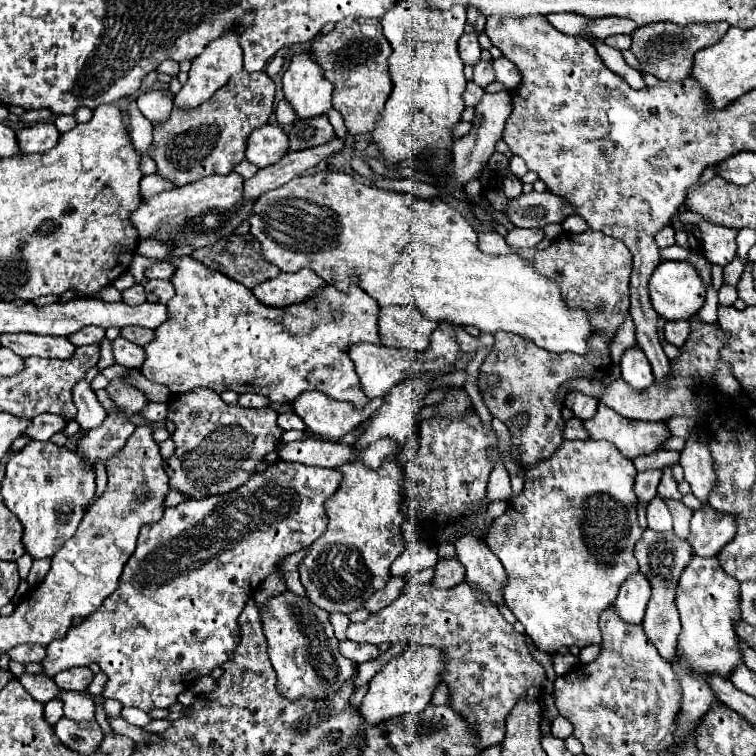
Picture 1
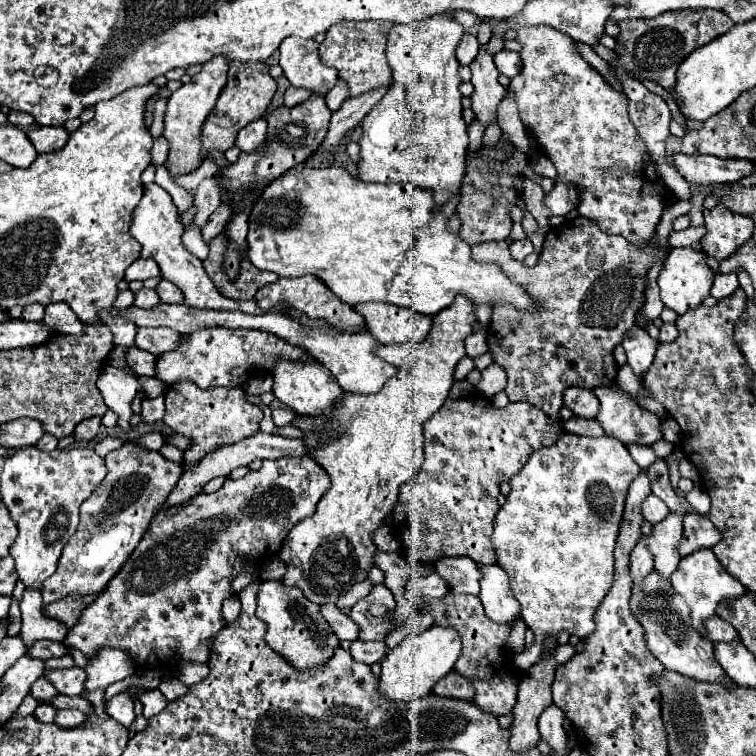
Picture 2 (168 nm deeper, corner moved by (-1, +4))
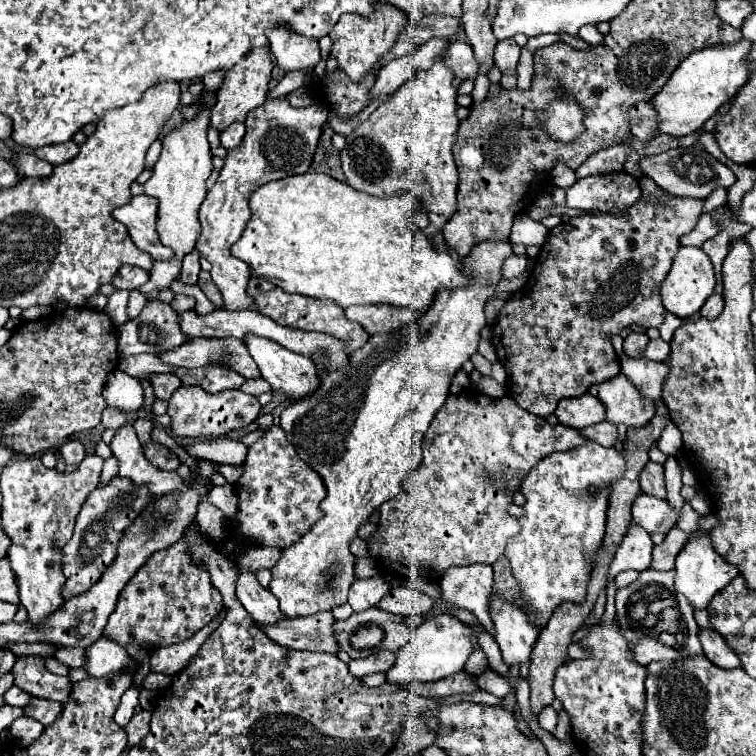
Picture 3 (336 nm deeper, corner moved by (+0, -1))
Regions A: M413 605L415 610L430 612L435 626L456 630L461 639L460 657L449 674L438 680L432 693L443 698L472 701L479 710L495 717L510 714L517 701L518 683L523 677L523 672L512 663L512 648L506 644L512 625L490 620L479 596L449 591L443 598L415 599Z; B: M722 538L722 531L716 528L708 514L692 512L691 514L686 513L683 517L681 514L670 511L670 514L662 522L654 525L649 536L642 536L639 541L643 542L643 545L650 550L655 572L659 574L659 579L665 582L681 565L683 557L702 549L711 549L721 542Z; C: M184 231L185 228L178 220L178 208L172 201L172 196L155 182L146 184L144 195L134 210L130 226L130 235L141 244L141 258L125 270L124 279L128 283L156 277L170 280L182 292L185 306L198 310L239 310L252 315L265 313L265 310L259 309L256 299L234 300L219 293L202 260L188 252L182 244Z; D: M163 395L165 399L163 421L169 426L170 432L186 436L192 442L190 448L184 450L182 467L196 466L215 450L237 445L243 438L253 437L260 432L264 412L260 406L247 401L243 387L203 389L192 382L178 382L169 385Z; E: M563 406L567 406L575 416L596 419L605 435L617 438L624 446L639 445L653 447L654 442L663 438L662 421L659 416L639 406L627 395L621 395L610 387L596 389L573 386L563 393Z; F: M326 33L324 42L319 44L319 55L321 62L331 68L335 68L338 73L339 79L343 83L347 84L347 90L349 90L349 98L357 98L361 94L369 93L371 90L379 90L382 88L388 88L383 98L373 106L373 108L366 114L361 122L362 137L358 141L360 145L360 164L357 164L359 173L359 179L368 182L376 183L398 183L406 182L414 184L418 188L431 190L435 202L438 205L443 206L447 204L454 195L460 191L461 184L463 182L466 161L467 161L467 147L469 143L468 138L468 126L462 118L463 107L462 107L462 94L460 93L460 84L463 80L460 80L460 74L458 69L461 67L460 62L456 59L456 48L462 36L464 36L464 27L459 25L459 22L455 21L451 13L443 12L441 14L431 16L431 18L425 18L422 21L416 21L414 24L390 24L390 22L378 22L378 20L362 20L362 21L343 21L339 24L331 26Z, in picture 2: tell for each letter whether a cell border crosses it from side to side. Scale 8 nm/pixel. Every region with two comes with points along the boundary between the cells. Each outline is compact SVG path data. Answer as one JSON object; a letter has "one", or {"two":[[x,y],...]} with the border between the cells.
{"A":{"two":[[452,669],[459,673],[473,688],[474,692],[471,700]]},"B":{"two":[[683,517],[683,531],[680,540],[680,555],[682,557]]},"C":{"two":[[141,258],[148,257],[153,259],[157,263],[161,276]]},"D":"one","E":{"two":[[592,389],[591,391],[599,402],[595,418]]},"F":{"two":[[392,26],[388,30],[385,48],[392,75],[388,88]]}}

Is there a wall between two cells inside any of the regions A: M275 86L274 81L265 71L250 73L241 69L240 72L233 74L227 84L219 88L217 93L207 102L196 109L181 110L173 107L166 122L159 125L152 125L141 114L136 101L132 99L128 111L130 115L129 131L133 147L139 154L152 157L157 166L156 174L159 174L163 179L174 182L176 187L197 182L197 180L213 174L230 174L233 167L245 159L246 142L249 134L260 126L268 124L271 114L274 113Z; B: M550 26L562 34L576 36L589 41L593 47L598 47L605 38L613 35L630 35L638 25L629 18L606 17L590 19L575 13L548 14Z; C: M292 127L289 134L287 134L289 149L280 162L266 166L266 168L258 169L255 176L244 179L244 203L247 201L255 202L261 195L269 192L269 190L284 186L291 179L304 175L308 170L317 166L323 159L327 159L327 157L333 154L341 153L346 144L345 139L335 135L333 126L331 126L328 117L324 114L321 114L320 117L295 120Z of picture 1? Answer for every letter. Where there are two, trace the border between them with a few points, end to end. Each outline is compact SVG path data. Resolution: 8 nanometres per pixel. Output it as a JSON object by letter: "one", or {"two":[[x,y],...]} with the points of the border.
{"A":{"two":[[154,125],[152,127],[152,143],[149,148],[149,153],[152,156]]},"B":{"two":[[592,19],[586,30],[592,36],[602,41]]},"C":{"two":[[335,136],[325,143],[305,149],[288,151]]}}

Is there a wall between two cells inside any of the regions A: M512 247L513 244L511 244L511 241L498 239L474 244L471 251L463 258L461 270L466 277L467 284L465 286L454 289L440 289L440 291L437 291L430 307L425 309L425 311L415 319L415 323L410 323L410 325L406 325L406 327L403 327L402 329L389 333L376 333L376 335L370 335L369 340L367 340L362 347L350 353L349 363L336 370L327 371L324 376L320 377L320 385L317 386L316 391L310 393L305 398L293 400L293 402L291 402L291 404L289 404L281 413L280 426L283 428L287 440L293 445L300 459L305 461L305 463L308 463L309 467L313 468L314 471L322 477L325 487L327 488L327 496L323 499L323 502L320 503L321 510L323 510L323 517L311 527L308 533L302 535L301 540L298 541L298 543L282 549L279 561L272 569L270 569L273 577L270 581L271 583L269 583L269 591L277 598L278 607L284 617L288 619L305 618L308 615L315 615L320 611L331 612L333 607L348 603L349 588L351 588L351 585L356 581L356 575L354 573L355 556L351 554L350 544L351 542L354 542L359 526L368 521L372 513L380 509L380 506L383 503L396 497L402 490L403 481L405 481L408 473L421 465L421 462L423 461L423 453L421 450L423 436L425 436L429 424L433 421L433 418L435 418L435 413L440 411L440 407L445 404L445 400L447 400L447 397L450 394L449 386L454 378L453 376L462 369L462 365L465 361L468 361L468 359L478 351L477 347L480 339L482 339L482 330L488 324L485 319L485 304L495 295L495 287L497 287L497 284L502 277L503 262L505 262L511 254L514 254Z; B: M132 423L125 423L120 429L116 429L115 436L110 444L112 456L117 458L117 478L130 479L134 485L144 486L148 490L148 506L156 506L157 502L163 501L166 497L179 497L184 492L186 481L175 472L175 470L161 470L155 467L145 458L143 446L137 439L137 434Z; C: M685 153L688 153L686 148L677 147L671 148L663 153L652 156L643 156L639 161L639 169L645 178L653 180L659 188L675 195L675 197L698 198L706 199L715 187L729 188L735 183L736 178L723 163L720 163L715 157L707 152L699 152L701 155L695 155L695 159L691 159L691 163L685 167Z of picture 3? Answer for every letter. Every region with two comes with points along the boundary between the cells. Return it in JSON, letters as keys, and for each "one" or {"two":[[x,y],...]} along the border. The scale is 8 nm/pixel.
{"A":"one","B":"one","C":"one"}

